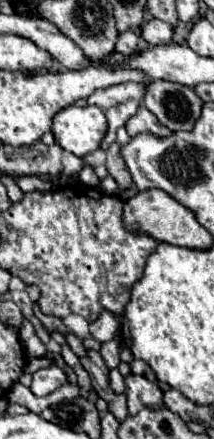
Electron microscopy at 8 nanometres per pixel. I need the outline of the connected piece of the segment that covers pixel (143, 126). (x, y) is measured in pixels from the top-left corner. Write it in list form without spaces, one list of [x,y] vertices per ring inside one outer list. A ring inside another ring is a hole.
[[[138,107],[138,113],[128,119],[126,131],[130,137],[136,137],[138,133],[152,133],[156,137],[168,137],[172,133],[170,129],[160,125],[160,121],[146,107]]]

